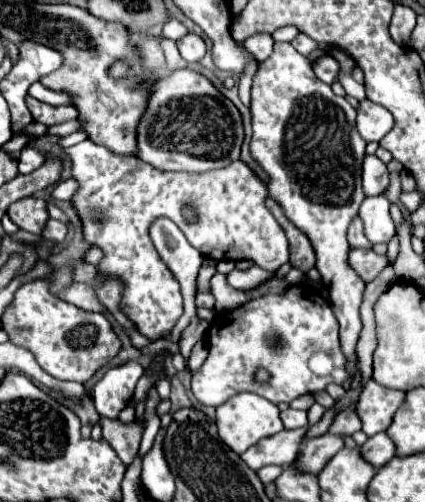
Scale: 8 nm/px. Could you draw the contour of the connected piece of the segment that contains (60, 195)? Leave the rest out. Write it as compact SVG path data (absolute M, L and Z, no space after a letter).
M73 179L62 180L54 186L52 198L59 201L66 201L62 199L71 199L78 189L78 183Z

